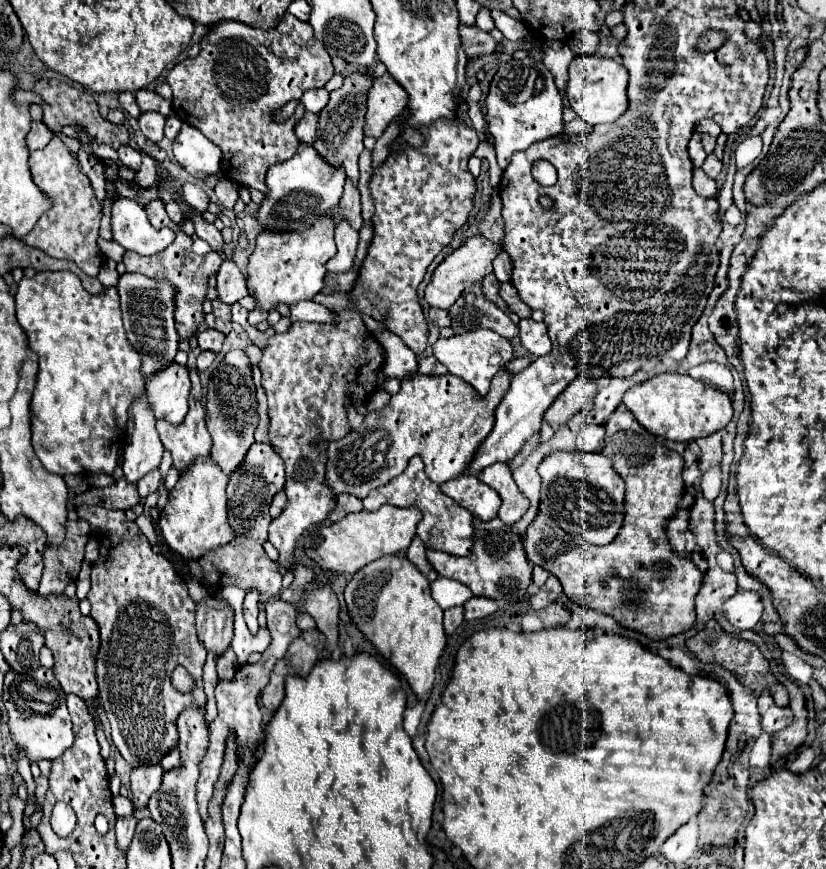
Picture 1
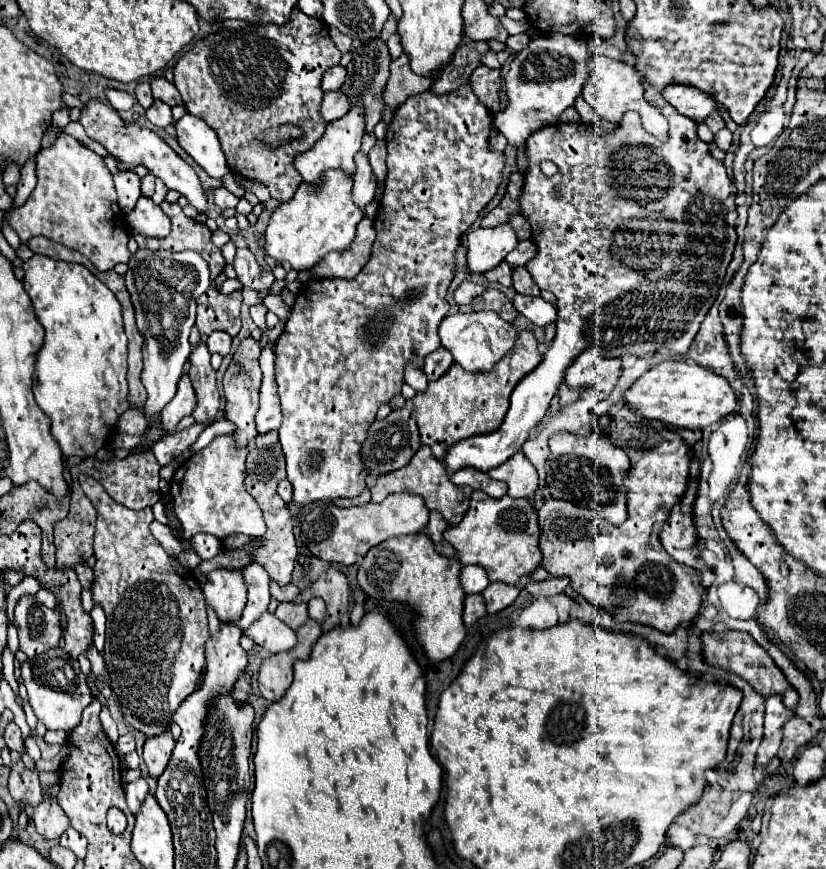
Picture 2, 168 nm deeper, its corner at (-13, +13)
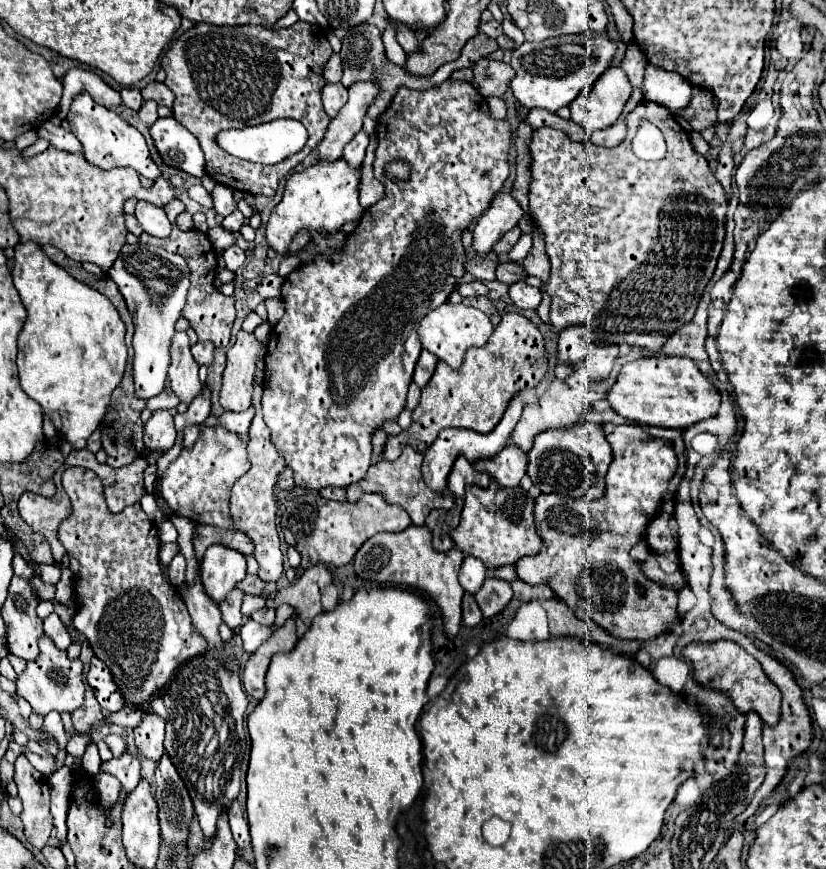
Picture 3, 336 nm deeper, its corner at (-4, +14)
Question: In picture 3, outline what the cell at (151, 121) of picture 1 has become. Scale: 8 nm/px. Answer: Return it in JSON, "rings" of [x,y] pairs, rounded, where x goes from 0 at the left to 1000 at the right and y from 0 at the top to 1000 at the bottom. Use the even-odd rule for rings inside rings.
{"rings":[[[174,117],[172,124],[167,127],[167,133],[169,138],[177,143],[177,145],[184,145],[189,138],[191,138],[191,131],[189,131],[189,117]]]}

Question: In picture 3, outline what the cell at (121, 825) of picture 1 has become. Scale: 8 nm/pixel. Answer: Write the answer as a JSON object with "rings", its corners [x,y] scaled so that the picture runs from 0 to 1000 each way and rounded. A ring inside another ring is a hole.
{"rings":[[[153,865],[145,872],[136,872],[133,877],[126,877],[123,888],[140,893],[148,902],[148,909],[160,911],[169,900],[169,875]]]}

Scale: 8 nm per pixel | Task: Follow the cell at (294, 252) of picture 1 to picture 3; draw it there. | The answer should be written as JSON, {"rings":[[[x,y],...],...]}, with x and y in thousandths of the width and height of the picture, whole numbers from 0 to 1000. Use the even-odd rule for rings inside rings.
{"rings":[[[416,182],[402,186],[402,189],[378,189],[368,198],[354,200],[346,209],[344,226],[339,235],[332,237],[327,253],[322,258],[322,278],[324,283],[344,295],[351,288],[354,276],[358,274],[361,265],[373,265],[373,267],[395,267],[395,269],[407,269],[412,262],[421,255],[433,255],[438,251],[441,239],[433,232],[433,209],[436,209],[436,198],[421,196],[421,189]]]}

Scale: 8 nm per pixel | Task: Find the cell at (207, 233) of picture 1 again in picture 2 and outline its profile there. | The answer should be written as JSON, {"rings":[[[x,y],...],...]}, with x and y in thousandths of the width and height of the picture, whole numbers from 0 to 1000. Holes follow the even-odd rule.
{"rings":[[[110,114],[103,119],[100,128],[98,128],[98,137],[96,142],[100,144],[103,153],[122,165],[132,178],[137,178],[142,185],[144,185],[144,194],[146,197],[161,197],[166,190],[173,190],[178,192],[190,206],[195,206],[205,217],[212,217],[217,220],[219,224],[224,224],[229,229],[229,234],[234,234],[238,238],[238,243],[248,245],[251,241],[251,224],[241,211],[241,204],[236,201],[234,192],[229,192],[192,155],[188,155],[183,148],[176,148],[176,146],[168,146],[163,142],[156,142],[151,137],[144,135],[144,130],[127,121],[125,116],[120,114]]]}

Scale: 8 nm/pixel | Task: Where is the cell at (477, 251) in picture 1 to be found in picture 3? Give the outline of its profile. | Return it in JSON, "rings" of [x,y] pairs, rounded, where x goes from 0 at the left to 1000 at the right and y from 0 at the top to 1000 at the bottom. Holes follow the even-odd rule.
{"rings":[[[610,221],[603,223],[593,239],[581,249],[576,262],[574,262],[574,281],[571,285],[576,288],[579,295],[586,295],[596,290],[598,281],[627,258],[627,253],[634,249],[634,242],[627,237],[627,232],[620,228],[620,223]]]}

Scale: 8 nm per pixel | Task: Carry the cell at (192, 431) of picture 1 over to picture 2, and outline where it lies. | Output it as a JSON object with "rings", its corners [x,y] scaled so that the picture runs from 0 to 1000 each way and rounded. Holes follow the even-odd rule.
{"rings":[[[241,392],[229,409],[229,436],[234,441],[238,466],[234,471],[234,480],[238,487],[253,489],[260,480],[265,480],[265,450],[260,443],[260,427],[253,418],[255,409],[246,392]]]}

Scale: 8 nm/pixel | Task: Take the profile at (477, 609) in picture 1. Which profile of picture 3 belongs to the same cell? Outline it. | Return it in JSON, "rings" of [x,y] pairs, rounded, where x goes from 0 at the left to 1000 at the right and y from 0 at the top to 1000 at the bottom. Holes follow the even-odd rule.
{"rings":[[[588,665],[581,681],[574,684],[586,711],[603,707],[620,688],[620,674],[605,665]]]}

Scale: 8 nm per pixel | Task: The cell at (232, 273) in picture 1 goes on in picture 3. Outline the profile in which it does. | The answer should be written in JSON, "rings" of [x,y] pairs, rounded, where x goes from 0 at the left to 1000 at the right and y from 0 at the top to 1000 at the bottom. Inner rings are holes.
{"rings":[[[278,283],[278,285],[274,285],[271,292],[269,292],[269,297],[271,297],[274,308],[276,308],[278,313],[288,313],[288,311],[295,306],[295,301],[298,301],[295,288],[288,285],[288,283]]]}

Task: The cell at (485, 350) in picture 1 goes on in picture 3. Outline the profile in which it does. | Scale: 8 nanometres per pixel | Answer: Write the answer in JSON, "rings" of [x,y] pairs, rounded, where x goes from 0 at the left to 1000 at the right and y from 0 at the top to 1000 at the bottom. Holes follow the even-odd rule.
{"rings":[[[538,348],[535,352],[530,352],[521,361],[516,361],[506,377],[511,398],[516,403],[521,403],[523,407],[528,407],[533,414],[538,414],[550,426],[562,417],[564,403],[571,398],[576,398],[576,400],[586,398],[591,394],[591,389],[596,387],[596,382],[598,382],[598,375],[596,375],[596,371],[591,371],[591,364],[584,361],[584,357],[576,357],[576,354],[562,352],[562,350],[547,350],[547,348]]]}

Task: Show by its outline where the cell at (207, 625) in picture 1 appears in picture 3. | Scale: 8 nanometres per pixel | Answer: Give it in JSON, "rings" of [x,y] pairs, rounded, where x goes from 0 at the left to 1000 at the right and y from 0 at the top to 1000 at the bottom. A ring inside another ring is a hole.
{"rings":[[[259,626],[249,633],[247,644],[242,649],[242,665],[247,681],[262,695],[266,695],[281,681],[281,677],[286,677],[286,672],[295,667],[295,663],[298,642],[291,635],[266,626]]]}

